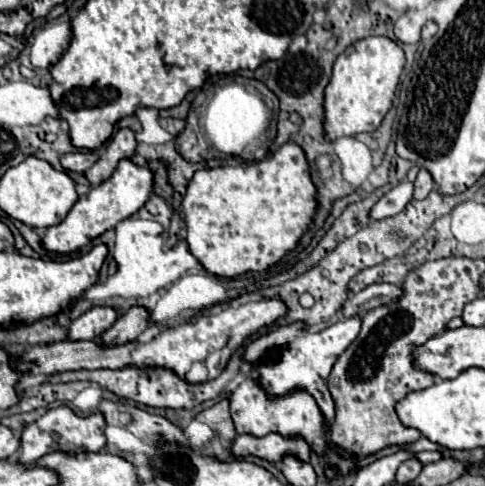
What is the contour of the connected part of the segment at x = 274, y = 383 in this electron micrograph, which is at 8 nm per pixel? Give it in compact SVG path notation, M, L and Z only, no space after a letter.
M357 316L339 320L333 326L321 330L321 332L309 332L305 322L293 322L287 326L273 328L271 332L255 338L243 348L241 358L253 366L253 376L271 394L271 398L279 398L283 394L291 394L291 390L303 390L311 394L321 408L325 422L331 424L335 416L335 404L327 390L327 376L337 360L339 354L357 338L361 330L361 320Z

